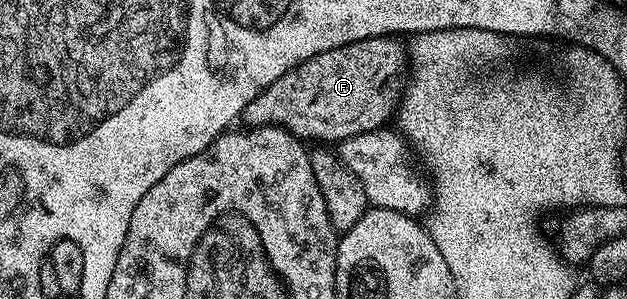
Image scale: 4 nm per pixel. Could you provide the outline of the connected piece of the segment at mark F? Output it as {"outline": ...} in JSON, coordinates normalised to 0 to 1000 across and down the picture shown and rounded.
{"outline":[[[603,117],[525,164],[525,177],[506,177],[506,191],[493,191],[493,204],[461,231],[455,258],[442,258],[435,284],[410,311],[410,324],[391,351],[386,408],[391,405],[394,425],[451,425],[478,472],[509,465],[502,472],[515,485],[539,485],[557,458],[616,428],[622,415],[617,408],[622,398],[625,408],[635,375],[652,274],[652,171],[636,140],[635,127]]]}

